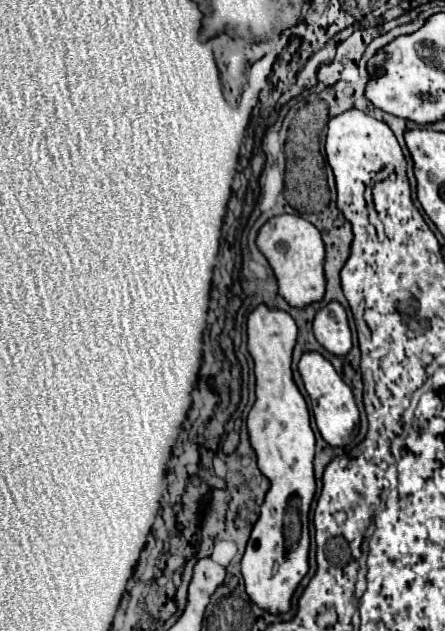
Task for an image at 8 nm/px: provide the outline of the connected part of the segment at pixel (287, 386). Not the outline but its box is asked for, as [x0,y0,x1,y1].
[240,305,316,615]

